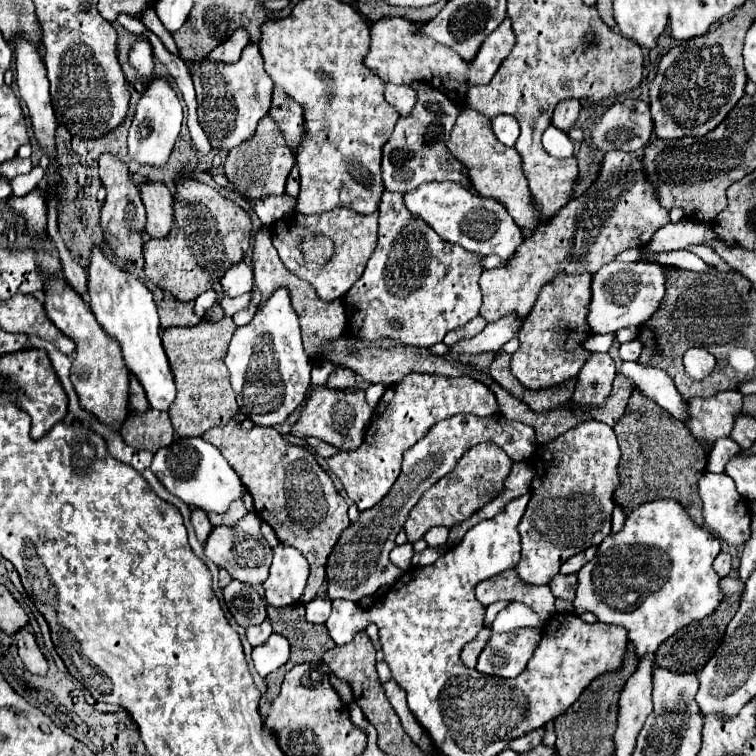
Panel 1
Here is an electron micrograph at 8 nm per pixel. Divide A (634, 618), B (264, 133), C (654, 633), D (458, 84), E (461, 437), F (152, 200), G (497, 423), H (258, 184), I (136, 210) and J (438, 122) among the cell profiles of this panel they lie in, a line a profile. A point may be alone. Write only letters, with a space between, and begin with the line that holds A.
A C
B H
D
E G
F
I
J

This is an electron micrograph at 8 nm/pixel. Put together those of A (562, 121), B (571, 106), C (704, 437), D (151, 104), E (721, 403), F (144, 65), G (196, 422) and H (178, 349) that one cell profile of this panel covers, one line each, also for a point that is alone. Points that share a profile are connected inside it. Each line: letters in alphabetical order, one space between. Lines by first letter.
A B
C E
D
F
G H

